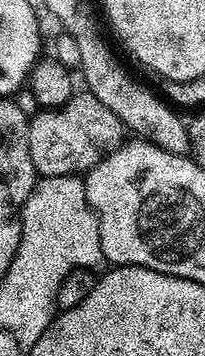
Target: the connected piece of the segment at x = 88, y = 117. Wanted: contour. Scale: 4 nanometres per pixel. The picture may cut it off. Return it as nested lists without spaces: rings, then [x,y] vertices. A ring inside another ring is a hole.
[[[73,94],[66,105],[57,109],[40,109],[35,112],[37,115],[31,116],[28,125],[30,161],[34,161],[37,176],[87,173],[125,142],[126,128],[122,120],[110,113],[98,97],[83,94]]]

